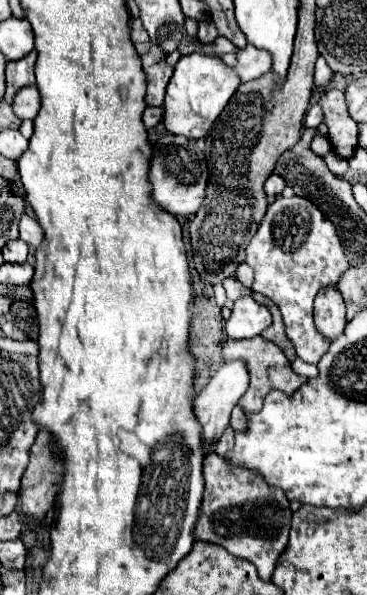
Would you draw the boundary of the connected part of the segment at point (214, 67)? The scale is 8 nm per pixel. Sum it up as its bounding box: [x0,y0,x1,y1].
[163,52,241,140]

